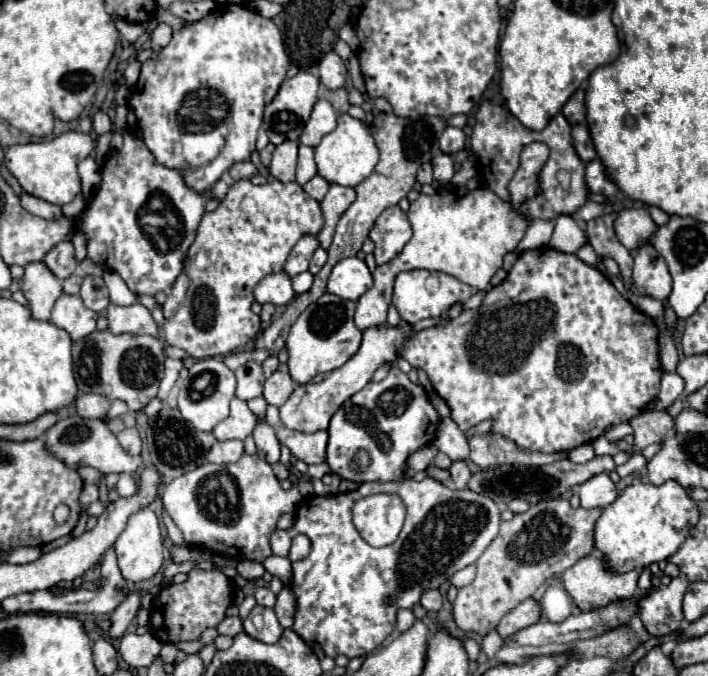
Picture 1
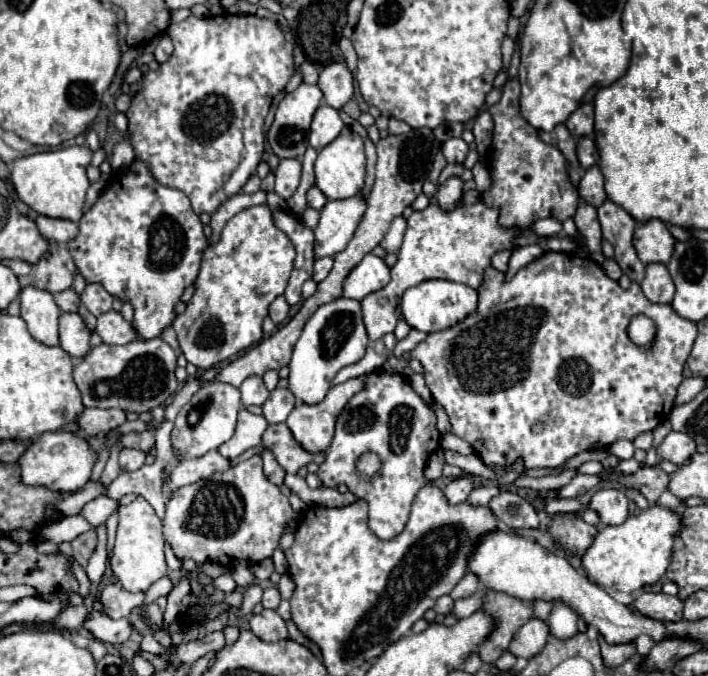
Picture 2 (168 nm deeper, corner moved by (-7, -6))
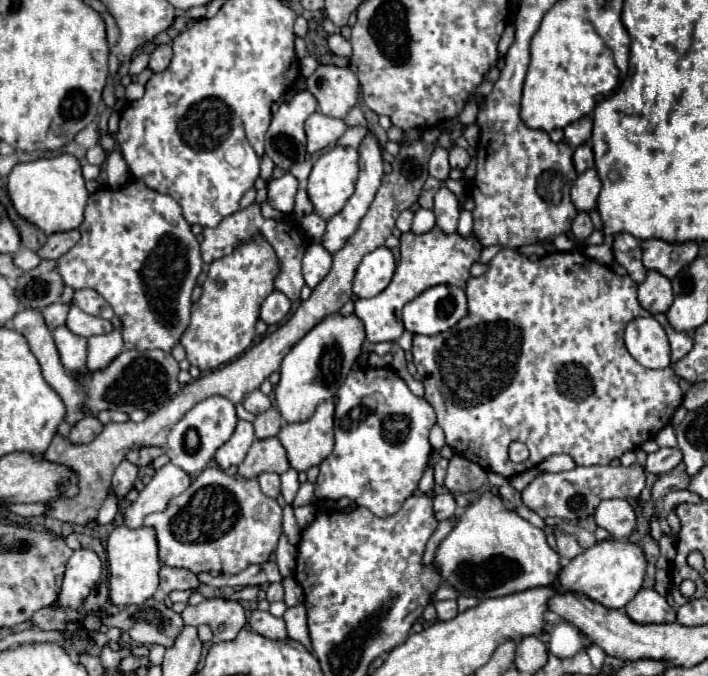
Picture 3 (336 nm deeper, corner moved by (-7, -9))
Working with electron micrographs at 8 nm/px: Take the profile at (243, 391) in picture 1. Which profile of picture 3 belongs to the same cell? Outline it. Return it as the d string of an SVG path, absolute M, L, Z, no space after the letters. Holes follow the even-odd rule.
M255 390L253 394L249 394L249 396L245 398L243 406L245 406L247 412L251 412L251 414L257 416L257 414L265 412L267 408L271 408L271 400L269 400L269 396L265 396L261 390Z

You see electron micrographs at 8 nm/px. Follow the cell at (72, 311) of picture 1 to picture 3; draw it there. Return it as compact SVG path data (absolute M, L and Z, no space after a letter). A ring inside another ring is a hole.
M59 326L57 330L53 330L53 340L59 350L61 364L67 372L79 374L81 370L85 370L87 338L75 336L67 326Z

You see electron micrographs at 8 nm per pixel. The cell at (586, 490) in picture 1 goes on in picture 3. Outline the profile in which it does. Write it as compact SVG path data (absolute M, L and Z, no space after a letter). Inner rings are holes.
M605 500L595 510L595 522L615 540L627 540L637 528L637 514L627 500Z

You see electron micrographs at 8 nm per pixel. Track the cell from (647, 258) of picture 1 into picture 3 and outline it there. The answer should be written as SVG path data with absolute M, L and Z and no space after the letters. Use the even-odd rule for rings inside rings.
M655 270L647 272L645 282L639 284L639 304L651 314L659 314L659 312L665 314L673 304L671 282Z

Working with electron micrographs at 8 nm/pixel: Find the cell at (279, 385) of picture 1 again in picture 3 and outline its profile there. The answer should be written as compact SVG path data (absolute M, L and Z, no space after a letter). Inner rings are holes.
M277 408L265 410L265 414L257 416L253 426L255 426L255 438L257 440L265 440L265 438L277 436L277 432L281 428L281 414L279 414L279 410Z

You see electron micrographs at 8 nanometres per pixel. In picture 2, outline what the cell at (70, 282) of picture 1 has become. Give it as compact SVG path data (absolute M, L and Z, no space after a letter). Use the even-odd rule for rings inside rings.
M75 289L61 291L55 295L55 299L57 299L57 305L61 307L61 311L79 311L81 299L79 299L79 293Z

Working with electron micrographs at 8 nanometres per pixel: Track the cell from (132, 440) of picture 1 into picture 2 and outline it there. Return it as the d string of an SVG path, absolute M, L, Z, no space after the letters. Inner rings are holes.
M123 447L119 453L119 465L125 471L137 471L145 463L145 457L147 457L147 453L143 453L141 449Z

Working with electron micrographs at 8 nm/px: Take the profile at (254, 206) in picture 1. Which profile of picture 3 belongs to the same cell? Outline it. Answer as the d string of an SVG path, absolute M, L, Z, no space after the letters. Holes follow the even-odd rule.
M261 236L239 246L233 254L209 264L207 280L203 282L203 294L191 310L191 326L181 338L187 360L193 366L197 366L201 372L215 370L243 354L253 344L259 308L265 300L265 294L273 290L273 278L277 276L277 270L279 262L271 246Z

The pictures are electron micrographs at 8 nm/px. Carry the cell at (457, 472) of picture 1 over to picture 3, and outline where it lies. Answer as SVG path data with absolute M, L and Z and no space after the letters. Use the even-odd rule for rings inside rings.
M439 494L439 496L435 496L433 498L433 512L435 512L435 518L441 522L441 520L447 520L447 518L451 518L453 514L455 514L455 508L457 508L457 504L455 504L455 498L453 498L453 494Z

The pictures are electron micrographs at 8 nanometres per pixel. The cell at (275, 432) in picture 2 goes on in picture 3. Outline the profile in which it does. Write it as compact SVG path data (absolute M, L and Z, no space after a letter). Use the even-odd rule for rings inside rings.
M267 438L267 440L255 440L253 446L249 448L247 458L239 466L237 474L241 478L257 478L263 472L275 472L283 474L289 470L289 462L285 458L285 448L277 438Z

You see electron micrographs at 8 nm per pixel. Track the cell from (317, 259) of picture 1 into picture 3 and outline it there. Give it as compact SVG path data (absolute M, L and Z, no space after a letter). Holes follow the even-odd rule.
M309 244L303 258L305 284L315 288L331 270L331 254L321 244Z

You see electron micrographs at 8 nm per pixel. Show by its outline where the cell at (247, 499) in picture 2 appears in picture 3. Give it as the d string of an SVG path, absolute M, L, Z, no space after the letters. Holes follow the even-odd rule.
M205 468L199 476L193 478L189 488L185 488L179 496L169 500L163 512L149 514L143 526L155 528L161 564L187 568L187 570L193 570L195 574L209 572L209 570L215 570L219 574L239 574L251 564L263 564L269 560L283 532L281 520L283 520L281 506L277 504L277 500L261 492L259 482L255 478L245 482L245 478L229 476L221 468Z

